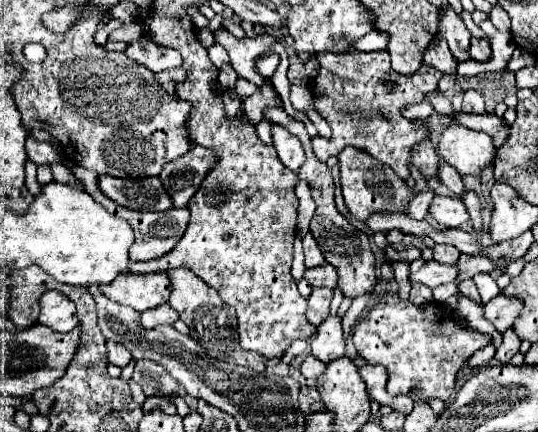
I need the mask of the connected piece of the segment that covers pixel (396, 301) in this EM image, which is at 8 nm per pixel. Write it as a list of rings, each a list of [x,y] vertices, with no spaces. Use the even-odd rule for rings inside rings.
[[[387,293],[357,323],[353,343],[367,363],[383,365],[387,369],[389,395],[409,395],[417,389],[425,393],[425,401],[441,399],[447,403],[455,391],[457,373],[463,363],[475,351],[489,345],[491,335],[459,325],[457,313],[443,303],[413,305],[411,301],[399,299],[397,293]]]

